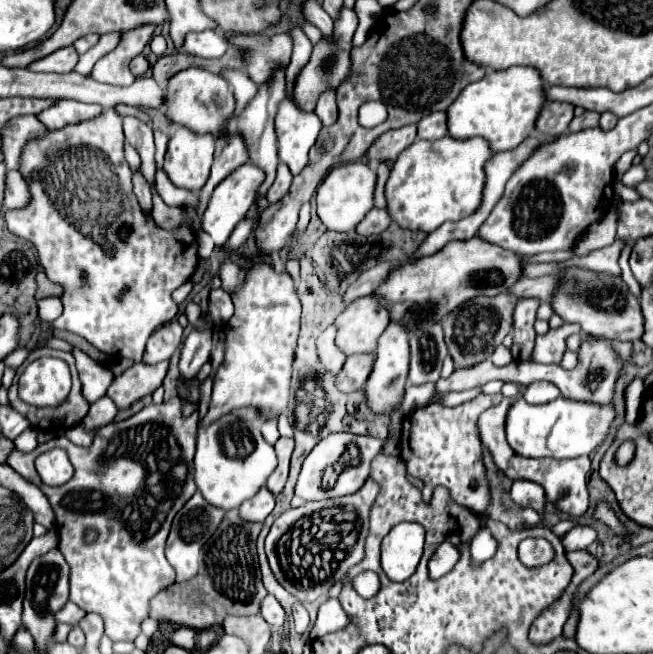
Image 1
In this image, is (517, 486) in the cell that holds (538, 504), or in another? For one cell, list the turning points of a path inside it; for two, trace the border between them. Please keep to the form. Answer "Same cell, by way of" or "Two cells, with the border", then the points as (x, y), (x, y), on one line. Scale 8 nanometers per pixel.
Same cell, by way of (527, 487)

